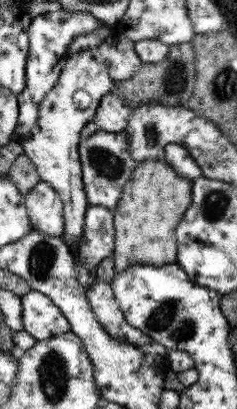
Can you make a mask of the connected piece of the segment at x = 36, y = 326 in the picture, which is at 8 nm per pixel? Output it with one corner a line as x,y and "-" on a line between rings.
30,290
21,299
22,330
26,330
36,340
46,340
71,331
70,321
48,296

